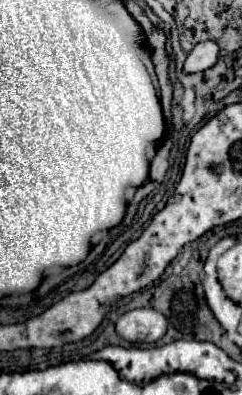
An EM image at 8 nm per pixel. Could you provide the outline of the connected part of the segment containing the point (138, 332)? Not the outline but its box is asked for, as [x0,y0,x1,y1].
[116,309,166,343]

